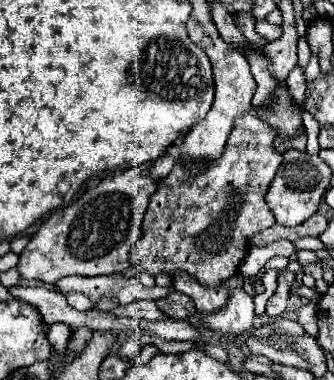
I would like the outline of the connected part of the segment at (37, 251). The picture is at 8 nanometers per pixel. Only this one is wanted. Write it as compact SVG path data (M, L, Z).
M138 168L118 170L102 178L98 186L88 188L72 206L64 208L60 216L58 212L50 214L20 254L20 274L26 280L54 284L64 276L100 276L126 270L130 266L130 250L142 234L142 218L150 196L158 186L158 178Z

